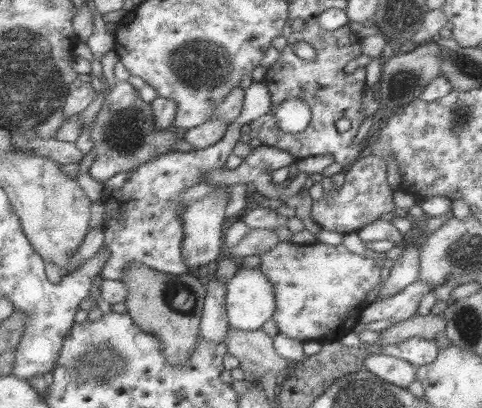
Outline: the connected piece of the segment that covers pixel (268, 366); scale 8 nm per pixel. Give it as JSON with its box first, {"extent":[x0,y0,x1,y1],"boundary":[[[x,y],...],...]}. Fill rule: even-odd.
{"extent":[225,325,295,382],"boundary":[[[231,325],[225,343],[229,353],[241,361],[240,367],[246,374],[255,374],[256,378],[263,378],[272,372],[281,382],[295,364],[277,351],[275,337],[268,335],[264,329],[243,331]]]}

